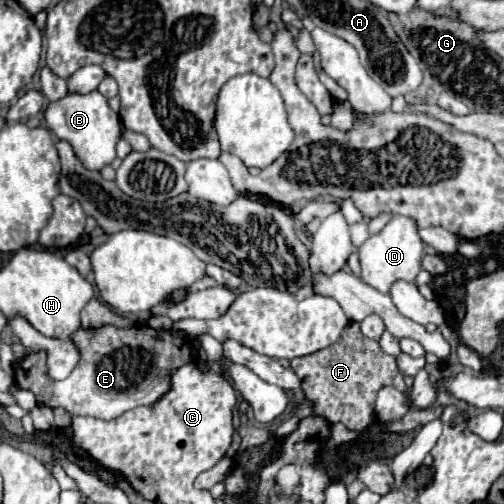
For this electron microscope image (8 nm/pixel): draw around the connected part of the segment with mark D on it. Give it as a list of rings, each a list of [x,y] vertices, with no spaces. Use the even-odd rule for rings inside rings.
[[[393,216],[389,224],[365,244],[359,246],[359,264],[361,264],[361,280],[379,292],[387,294],[397,280],[413,282],[415,276],[421,270],[421,258],[423,258],[423,242],[417,234],[417,224],[409,220],[407,216]]]

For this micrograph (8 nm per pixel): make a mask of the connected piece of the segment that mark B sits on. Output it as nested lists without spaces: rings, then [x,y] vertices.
[[[97,90],[85,96],[67,94],[65,98],[49,104],[45,112],[45,122],[57,138],[67,140],[73,146],[75,156],[81,160],[85,168],[103,170],[115,160],[115,146],[121,138],[121,120],[119,114],[109,108],[107,98],[101,96]]]

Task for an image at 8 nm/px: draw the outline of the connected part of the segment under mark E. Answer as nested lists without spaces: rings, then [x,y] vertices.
[[[105,324],[99,328],[79,328],[71,340],[79,350],[79,362],[71,376],[57,382],[47,374],[45,352],[29,354],[21,360],[23,376],[15,366],[15,382],[19,388],[31,390],[45,406],[63,406],[73,416],[93,416],[111,420],[137,406],[155,404],[171,390],[171,376],[177,368],[195,362],[195,350],[187,336],[171,330],[153,330],[149,326],[117,328]]]

